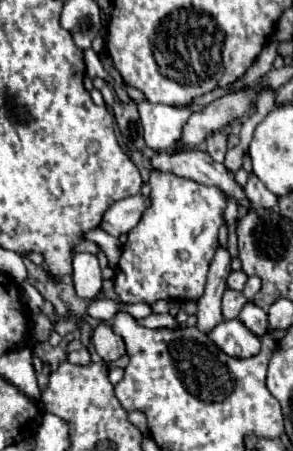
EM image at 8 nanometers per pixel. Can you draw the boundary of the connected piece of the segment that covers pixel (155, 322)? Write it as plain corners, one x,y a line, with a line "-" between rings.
150,314
137,322
146,328
176,328
176,320
170,314

